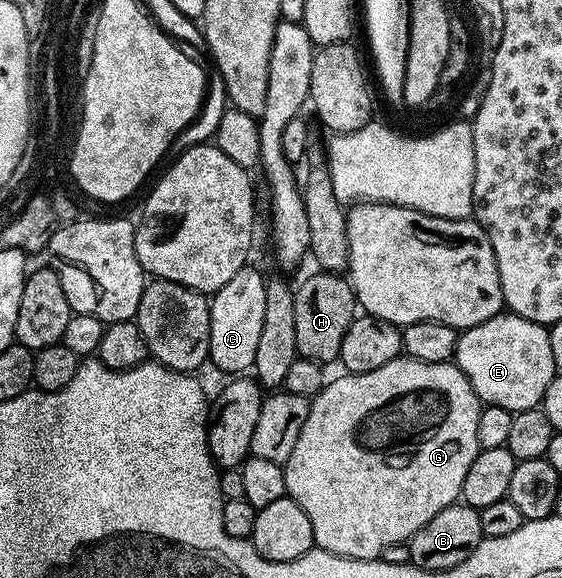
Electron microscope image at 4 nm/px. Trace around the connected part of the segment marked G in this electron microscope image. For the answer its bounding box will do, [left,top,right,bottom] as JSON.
[283,358,481,560]

